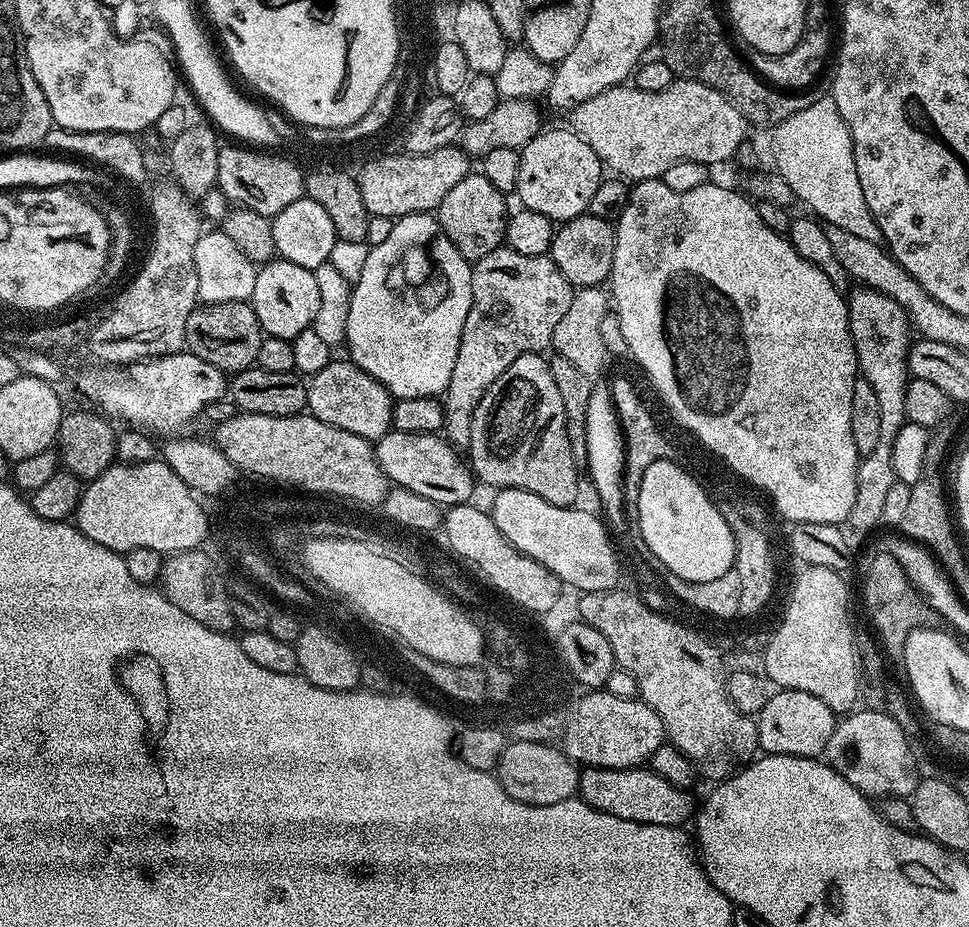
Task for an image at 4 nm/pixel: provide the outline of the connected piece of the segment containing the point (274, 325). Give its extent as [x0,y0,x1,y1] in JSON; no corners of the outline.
[250,258,320,340]

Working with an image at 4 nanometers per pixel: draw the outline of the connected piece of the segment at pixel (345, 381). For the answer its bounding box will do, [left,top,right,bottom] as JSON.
[307,358,394,440]

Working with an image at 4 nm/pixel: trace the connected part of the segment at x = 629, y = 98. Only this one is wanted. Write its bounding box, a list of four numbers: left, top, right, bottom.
[570,78,750,182]

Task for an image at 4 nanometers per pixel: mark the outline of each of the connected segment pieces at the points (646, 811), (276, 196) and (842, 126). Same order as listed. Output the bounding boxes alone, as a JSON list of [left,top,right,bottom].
[[579,767,696,826],[216,146,306,218],[770,95,884,243]]

